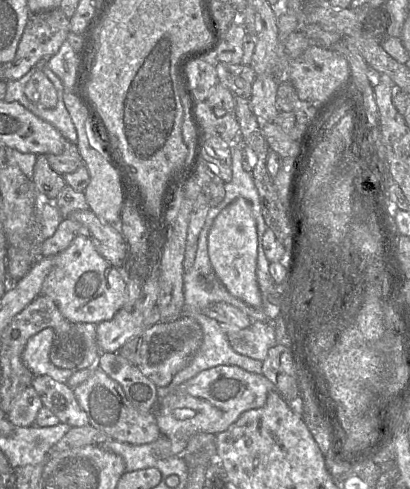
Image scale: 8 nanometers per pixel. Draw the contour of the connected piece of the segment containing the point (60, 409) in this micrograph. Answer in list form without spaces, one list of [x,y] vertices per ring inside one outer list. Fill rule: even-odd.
[[[34,376],[31,387],[38,393],[43,406],[48,408],[61,423],[73,427],[89,424],[87,414],[79,406],[73,388],[55,381],[50,376]]]

